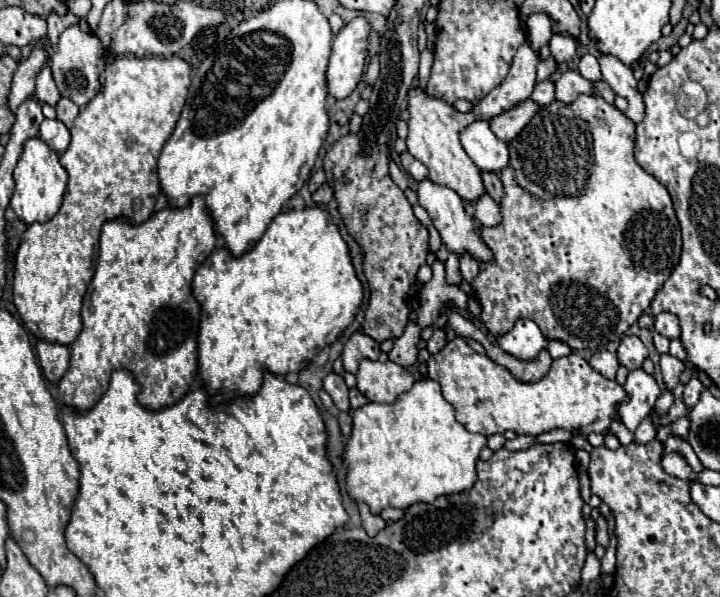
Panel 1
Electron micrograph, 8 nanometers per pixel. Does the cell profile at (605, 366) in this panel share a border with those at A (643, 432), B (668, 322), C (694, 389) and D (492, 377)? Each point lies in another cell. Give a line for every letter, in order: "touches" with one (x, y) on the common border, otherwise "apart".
A: apart
B: apart
C: apart
D: touches (599, 372)

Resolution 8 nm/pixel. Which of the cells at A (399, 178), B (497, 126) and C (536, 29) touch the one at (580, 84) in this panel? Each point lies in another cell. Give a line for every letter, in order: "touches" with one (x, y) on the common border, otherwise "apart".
A: apart
B: apart
C: apart

